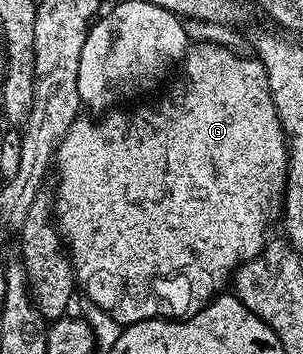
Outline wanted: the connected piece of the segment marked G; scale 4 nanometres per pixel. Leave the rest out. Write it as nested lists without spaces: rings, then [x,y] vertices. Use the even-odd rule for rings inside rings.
[[[198,43],[187,50],[184,58],[181,60],[180,68],[182,67],[182,83],[178,83],[171,89],[170,95],[166,95],[163,99],[155,101],[151,107],[134,107],[131,111],[110,111],[103,117],[99,123],[93,123],[92,120],[86,117],[79,117],[79,119],[72,124],[68,129],[68,133],[58,143],[58,150],[54,152],[53,162],[56,164],[56,175],[58,171],[58,191],[56,190],[56,198],[54,201],[54,210],[56,212],[56,226],[58,234],[62,236],[63,244],[70,256],[70,263],[74,266],[74,277],[77,286],[87,295],[89,302],[98,306],[104,313],[114,318],[118,324],[129,325],[132,323],[139,323],[145,319],[159,318],[160,311],[158,311],[158,302],[161,301],[162,295],[166,295],[170,291],[170,286],[175,283],[180,290],[186,291],[189,287],[202,287],[211,279],[212,282],[218,283],[221,279],[229,280],[234,272],[238,270],[242,264],[255,259],[256,256],[265,249],[268,236],[271,234],[270,222],[273,219],[277,220],[280,215],[280,208],[284,203],[284,192],[286,190],[286,135],[282,131],[282,122],[276,113],[276,105],[272,99],[270,86],[268,85],[268,73],[264,69],[264,65],[256,57],[245,59],[242,55],[237,55],[234,51],[229,51],[226,47],[221,47],[218,43]]]

